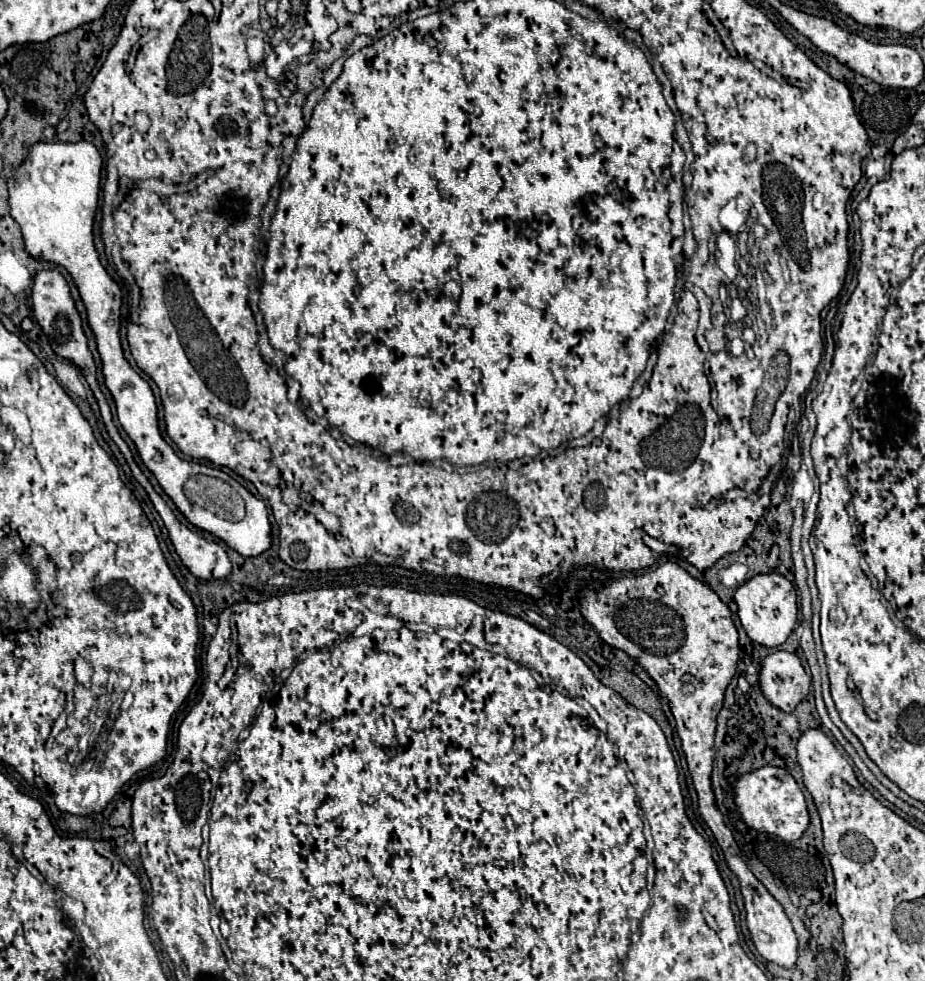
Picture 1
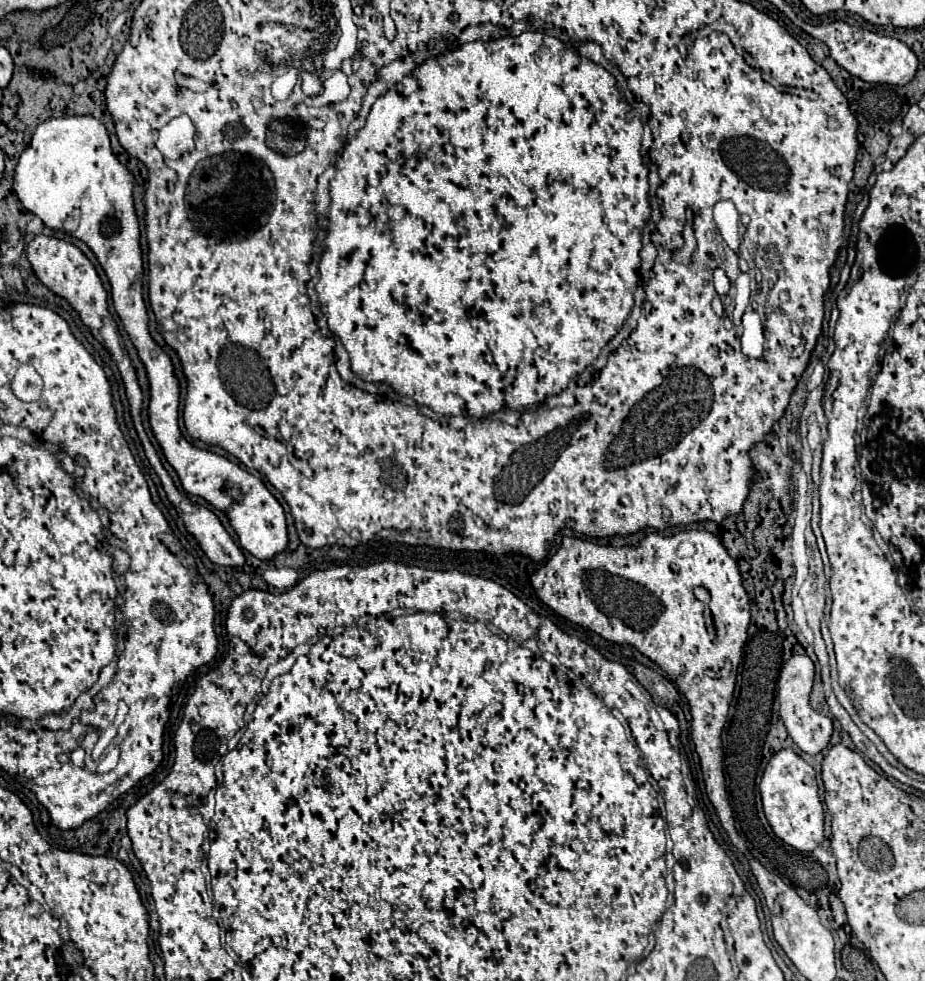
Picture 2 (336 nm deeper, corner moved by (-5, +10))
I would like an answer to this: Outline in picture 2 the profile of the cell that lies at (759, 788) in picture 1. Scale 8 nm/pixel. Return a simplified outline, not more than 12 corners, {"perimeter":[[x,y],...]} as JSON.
{"perimeter":[[792,748],[766,764],[762,808],[800,852],[824,840],[816,772]]}

